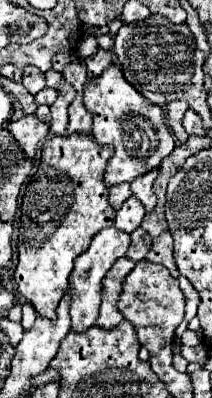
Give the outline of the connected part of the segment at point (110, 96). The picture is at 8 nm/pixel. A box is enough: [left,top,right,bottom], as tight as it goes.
[83,66,175,186]

